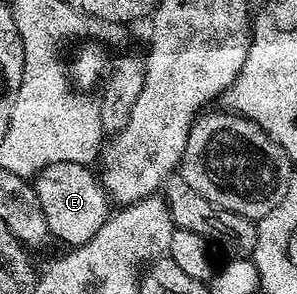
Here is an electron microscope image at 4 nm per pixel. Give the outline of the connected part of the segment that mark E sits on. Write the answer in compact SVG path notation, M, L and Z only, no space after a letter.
M61 162L48 164L32 179L36 196L44 208L51 235L55 239L67 242L65 245L70 248L83 246L85 242L92 240L92 236L100 231L112 213L111 203L106 191L102 189L99 175L95 171L93 174L92 171L90 166Z

